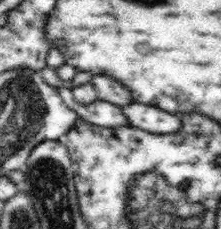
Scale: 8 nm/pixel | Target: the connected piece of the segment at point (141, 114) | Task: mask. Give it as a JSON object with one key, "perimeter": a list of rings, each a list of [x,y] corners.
{"perimeter":[[[131,101],[120,107],[120,110],[132,127],[153,132],[155,135],[167,135],[169,132],[176,132],[181,127],[179,115],[165,113],[151,105]]]}

